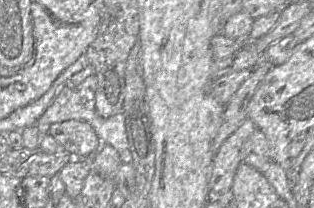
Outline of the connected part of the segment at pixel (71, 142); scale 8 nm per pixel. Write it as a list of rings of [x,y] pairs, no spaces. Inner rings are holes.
[[[67,120],[48,127],[48,133],[75,158],[91,158],[99,148],[99,138],[87,122]]]

